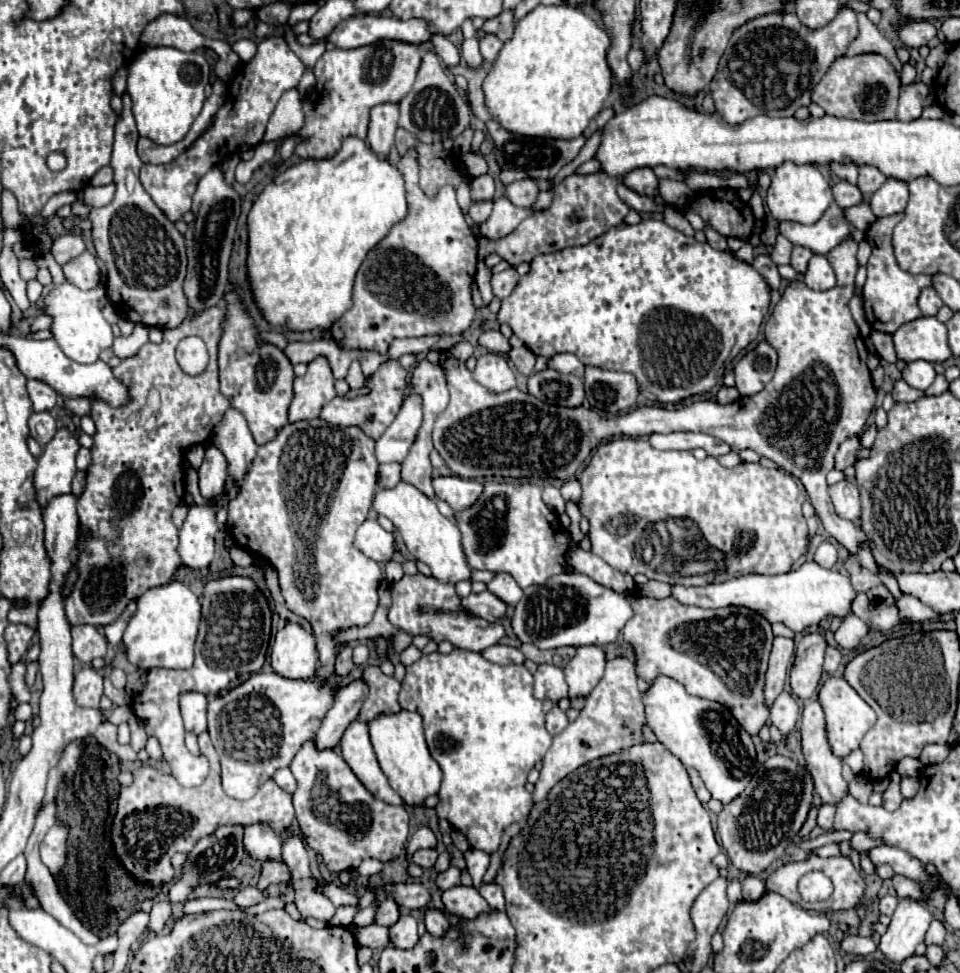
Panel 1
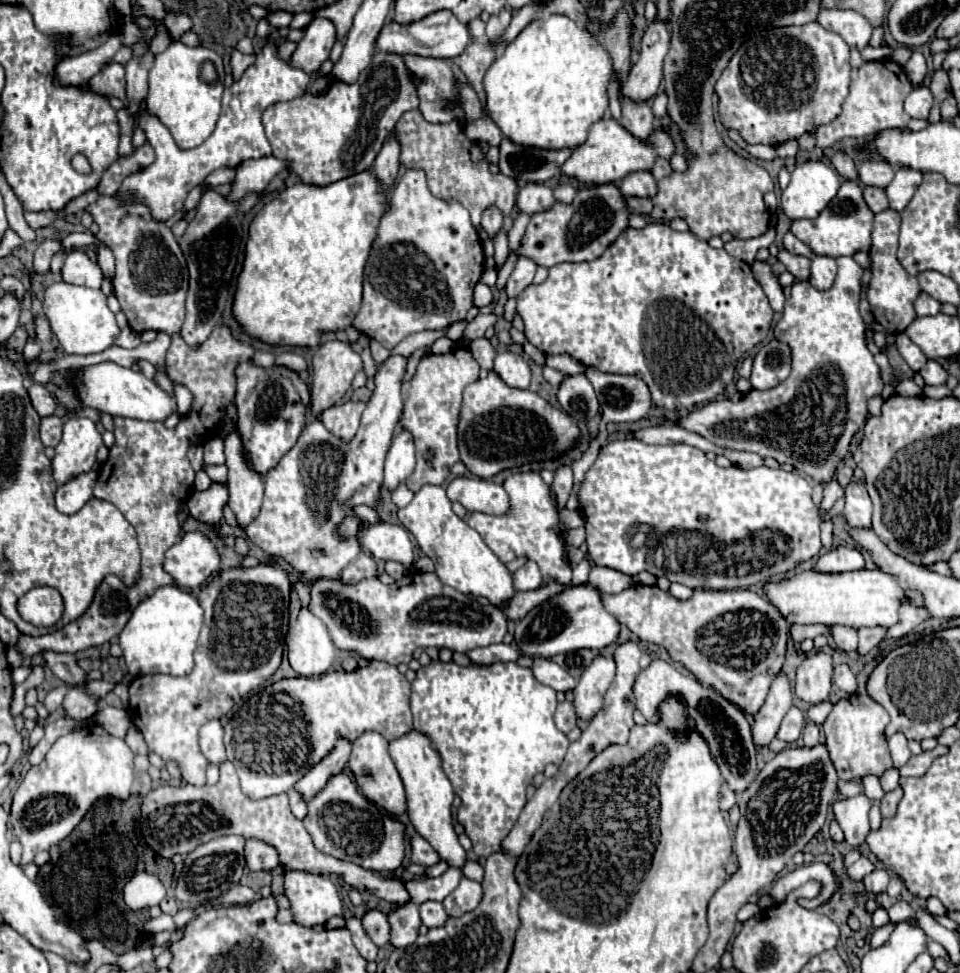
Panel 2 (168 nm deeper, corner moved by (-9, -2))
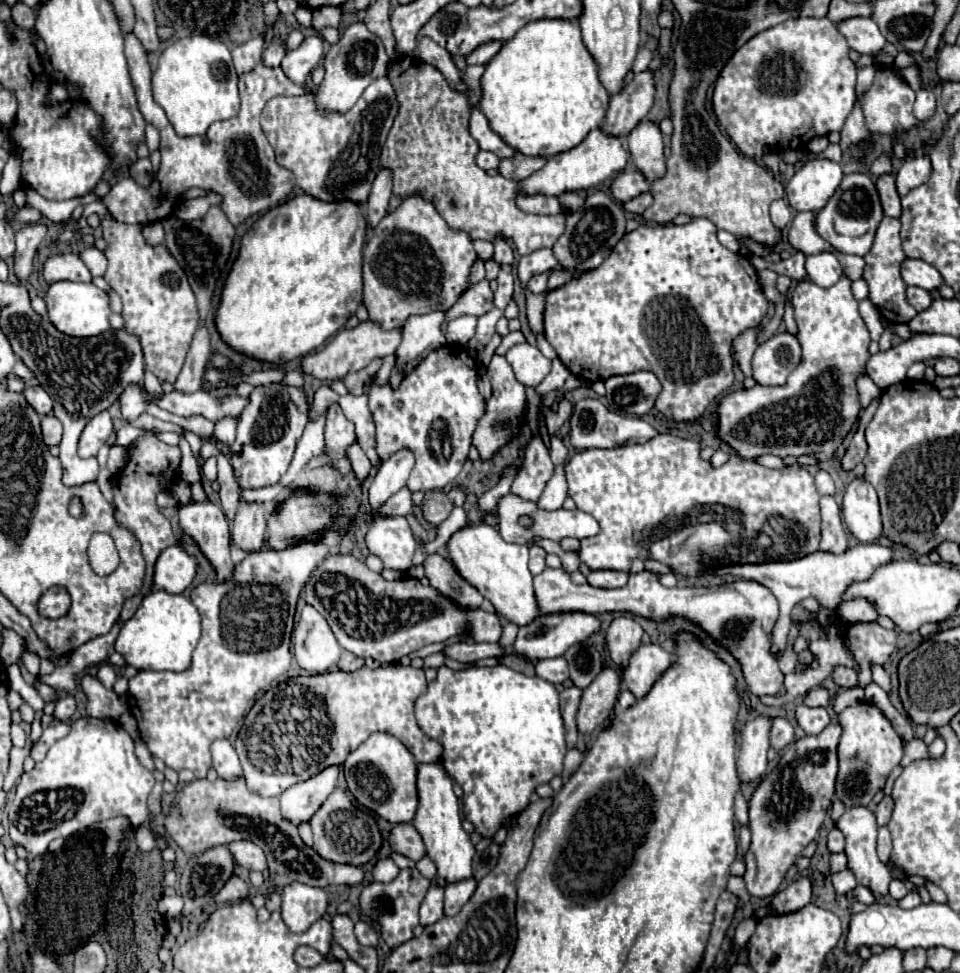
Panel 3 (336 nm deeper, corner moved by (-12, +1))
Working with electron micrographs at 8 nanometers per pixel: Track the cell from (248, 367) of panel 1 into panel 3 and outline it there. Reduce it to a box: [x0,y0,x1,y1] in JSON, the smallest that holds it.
[230,383,308,489]

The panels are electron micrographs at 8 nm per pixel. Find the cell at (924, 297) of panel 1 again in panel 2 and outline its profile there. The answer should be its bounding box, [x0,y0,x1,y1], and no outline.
[915,292,941,316]

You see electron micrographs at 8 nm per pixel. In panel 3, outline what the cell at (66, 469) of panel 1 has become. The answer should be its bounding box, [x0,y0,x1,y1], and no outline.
[78,411,114,457]

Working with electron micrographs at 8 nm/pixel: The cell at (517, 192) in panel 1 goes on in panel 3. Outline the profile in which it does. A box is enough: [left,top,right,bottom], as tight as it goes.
[516,195,562,215]

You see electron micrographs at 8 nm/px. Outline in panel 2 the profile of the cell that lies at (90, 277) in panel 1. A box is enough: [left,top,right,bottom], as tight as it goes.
[61,250,103,288]

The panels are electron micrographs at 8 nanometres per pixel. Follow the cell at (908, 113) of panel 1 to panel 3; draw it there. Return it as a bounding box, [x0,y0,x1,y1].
[914,89,936,121]

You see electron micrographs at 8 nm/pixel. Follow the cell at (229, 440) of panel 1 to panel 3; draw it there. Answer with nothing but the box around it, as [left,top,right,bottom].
[230,503,266,553]

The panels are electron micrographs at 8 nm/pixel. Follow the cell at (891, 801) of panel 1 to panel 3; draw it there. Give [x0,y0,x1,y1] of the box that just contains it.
[874,797,892,827]

